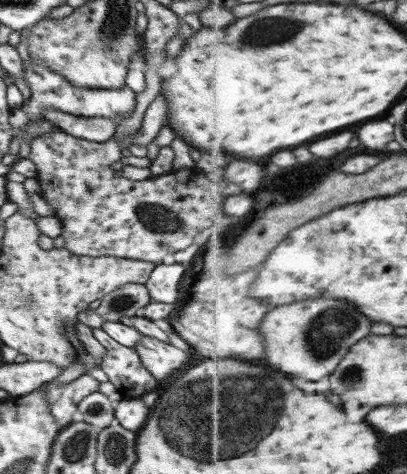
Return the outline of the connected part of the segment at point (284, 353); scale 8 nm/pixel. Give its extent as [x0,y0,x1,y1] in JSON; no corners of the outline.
[262,297,374,380]

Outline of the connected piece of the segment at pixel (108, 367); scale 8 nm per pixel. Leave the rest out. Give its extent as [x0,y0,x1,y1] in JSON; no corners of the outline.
[93,328,159,399]

